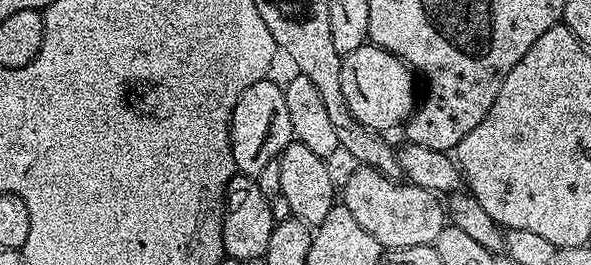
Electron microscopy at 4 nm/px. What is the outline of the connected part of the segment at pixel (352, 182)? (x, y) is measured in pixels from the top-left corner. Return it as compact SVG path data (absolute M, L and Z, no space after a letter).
M358 166L355 169L355 172L347 178L346 185L343 188L341 185L341 203L346 205L352 218L356 218L356 222L360 222L360 226L364 226L364 230L368 230L368 234L372 234L372 238L376 238L376 242L381 244L383 249L424 246L425 244L433 244L436 238L440 238L440 230L446 228L448 216L444 211L443 201L441 204L438 201L441 199L435 193L424 190L415 184L403 182L401 179L388 178L384 174L380 174L380 170L375 168Z

